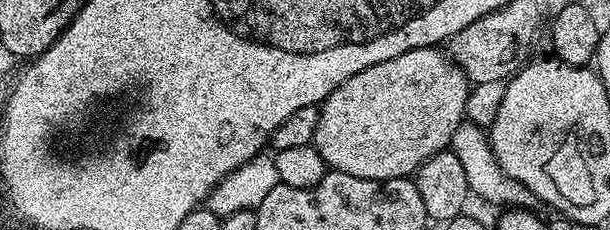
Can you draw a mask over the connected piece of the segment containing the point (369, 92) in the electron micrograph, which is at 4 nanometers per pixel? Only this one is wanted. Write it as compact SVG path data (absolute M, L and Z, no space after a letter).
M440 48L409 49L403 55L395 55L395 59L387 59L387 63L375 63L375 67L367 67L363 71L359 71L359 75L351 75L351 79L347 79L339 88L331 91L331 95L327 95L327 99L321 102L318 108L319 123L315 127L311 143L317 148L321 158L325 160L326 166L338 173L355 175L359 179L375 179L376 181L386 181L396 177L409 177L416 174L418 167L424 161L431 159L437 153L446 152L452 146L455 131L466 120L465 104L470 92L471 82L466 77L465 72L457 65L454 65L452 60Z

